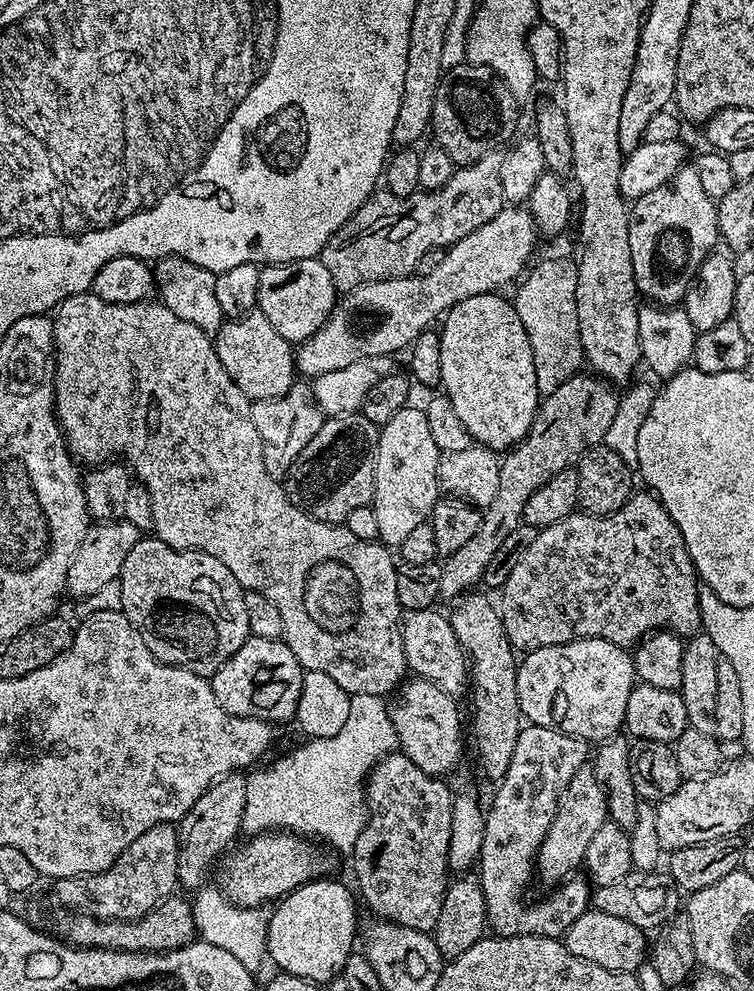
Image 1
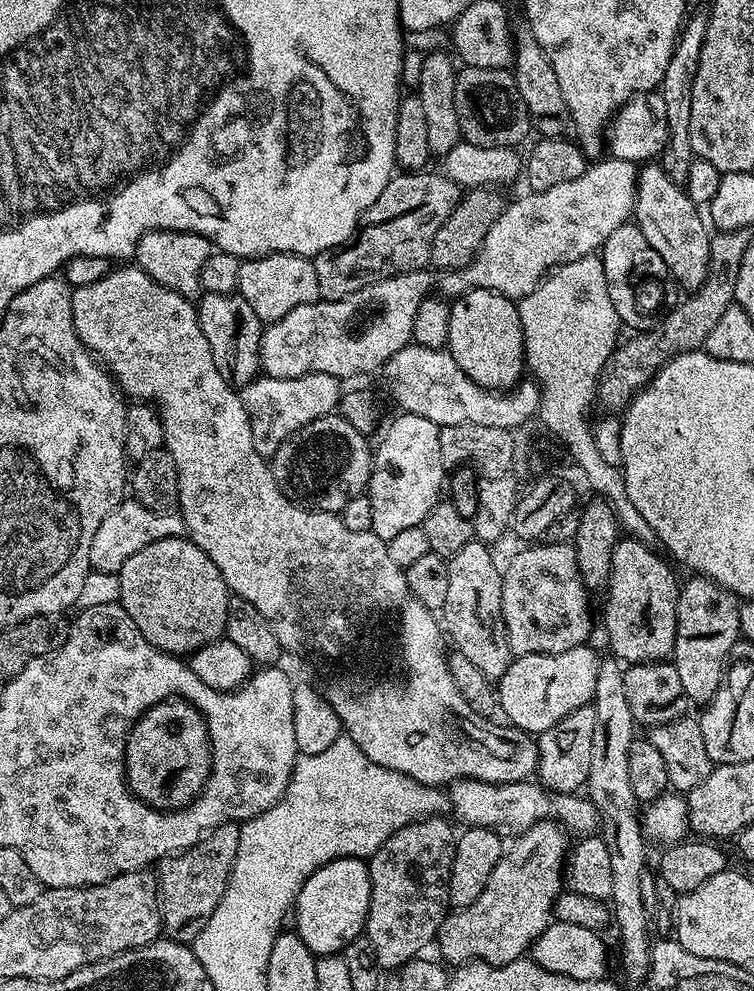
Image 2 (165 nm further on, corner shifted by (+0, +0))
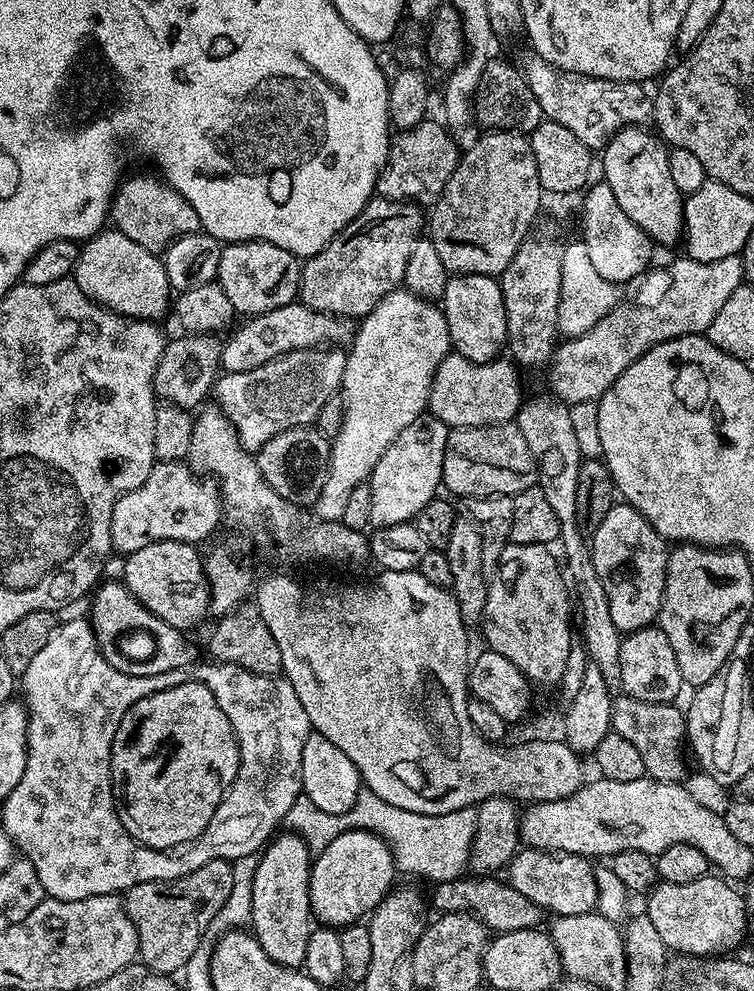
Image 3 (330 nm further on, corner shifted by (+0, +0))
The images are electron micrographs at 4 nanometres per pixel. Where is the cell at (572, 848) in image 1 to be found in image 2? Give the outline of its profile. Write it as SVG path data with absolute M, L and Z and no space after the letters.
M543 820L525 832L513 835L505 847L502 858L498 858L498 866L486 878L486 886L482 894L468 908L457 908L449 911L444 917L438 933L438 945L443 959L449 965L459 966L473 960L484 960L488 964L505 964L519 960L531 949L532 943L540 937L553 923L552 907L558 894L566 884L566 861L570 851L569 833L559 823Z

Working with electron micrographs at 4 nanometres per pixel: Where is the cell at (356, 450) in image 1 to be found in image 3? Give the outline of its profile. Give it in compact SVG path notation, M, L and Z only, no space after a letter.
M316 426L291 428L266 442L255 453L258 470L262 470L262 478L283 500L297 506L315 505L322 494L322 486L326 486L328 467L332 457L332 445L329 437L324 436Z

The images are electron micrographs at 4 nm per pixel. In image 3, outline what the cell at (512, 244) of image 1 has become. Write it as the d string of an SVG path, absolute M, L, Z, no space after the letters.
M299 302L286 306L278 306L278 310L270 310L261 316L253 316L243 321L244 325L229 340L223 341L220 349L220 368L224 372L241 372L254 370L275 356L285 352L297 352L307 348L321 346L340 346L353 335L354 324L351 319L342 316L331 316L308 308Z

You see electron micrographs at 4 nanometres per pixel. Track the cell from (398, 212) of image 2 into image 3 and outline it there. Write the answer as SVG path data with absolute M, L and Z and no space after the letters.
M373 198L344 229L320 252L311 253L300 269L299 303L331 316L363 318L386 294L397 291L403 285L406 262L414 242L421 239L426 216L421 205L407 200Z

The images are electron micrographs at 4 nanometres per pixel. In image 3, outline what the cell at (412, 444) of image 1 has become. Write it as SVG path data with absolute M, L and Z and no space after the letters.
M425 414L410 422L410 426L386 446L386 454L378 458L378 466L374 466L366 481L370 486L370 525L373 529L415 521L422 506L437 499L439 492L436 491L441 491L444 478L442 462L449 431L448 425L437 416Z

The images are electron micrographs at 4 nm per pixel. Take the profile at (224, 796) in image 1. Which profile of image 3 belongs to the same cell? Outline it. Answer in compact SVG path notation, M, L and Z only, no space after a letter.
M226 860L206 862L206 866L198 866L194 874L177 880L155 880L130 886L122 899L130 922L134 922L134 930L138 930L139 963L165 974L183 970L186 962L190 962L190 954L194 954L200 941L209 935L214 918L218 910L226 906L233 886L232 864Z

